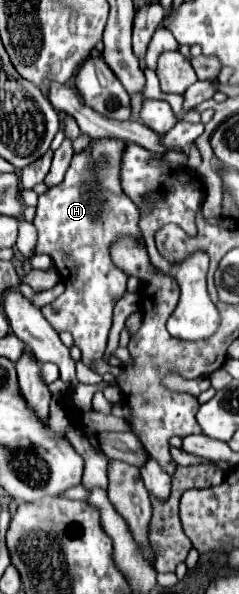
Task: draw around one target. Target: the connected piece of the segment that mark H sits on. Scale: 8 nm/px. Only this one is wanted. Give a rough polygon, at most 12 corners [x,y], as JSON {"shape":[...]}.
{"shape":[[92,140],[40,196],[34,254],[66,286],[44,306],[90,366],[142,242],[120,186],[126,142]]}

